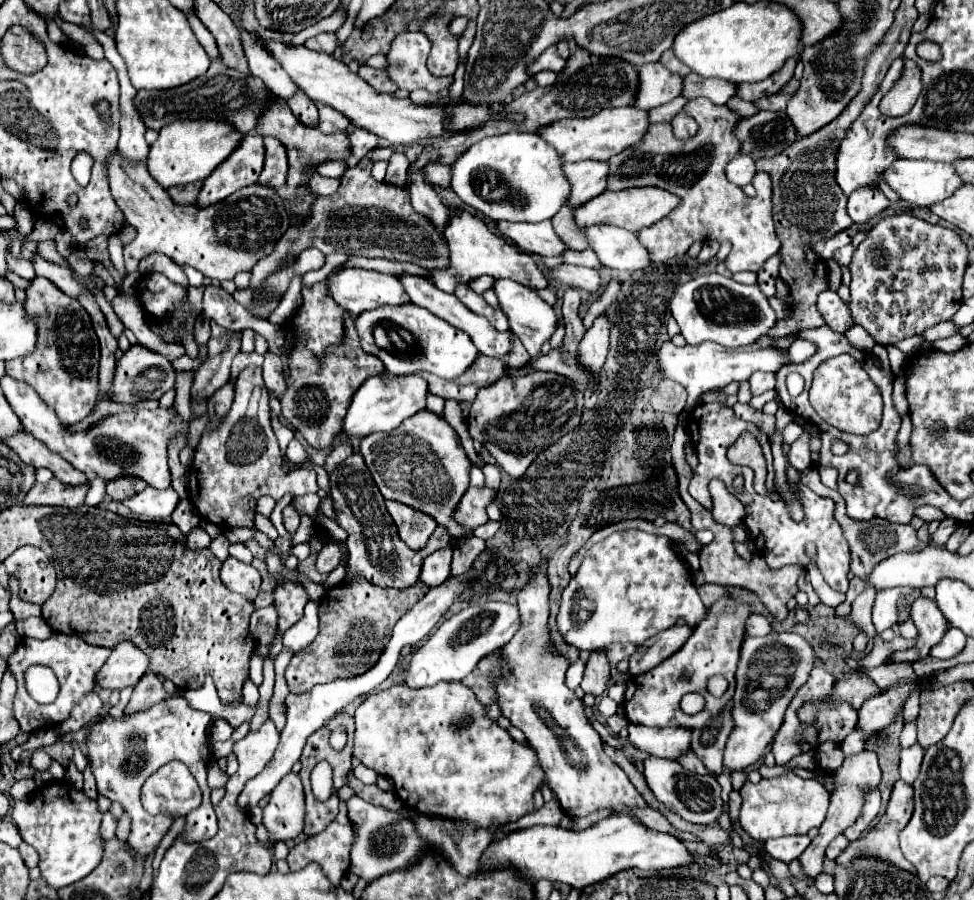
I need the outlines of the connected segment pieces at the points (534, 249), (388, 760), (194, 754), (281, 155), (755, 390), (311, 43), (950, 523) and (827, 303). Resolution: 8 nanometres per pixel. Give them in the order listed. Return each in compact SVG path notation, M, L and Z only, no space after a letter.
M550 220L528 224L528 222L498 222L504 236L512 238L524 252L538 256L560 256L568 250L554 232Z
M440 682L420 690L398 684L368 696L356 708L354 758L390 778L404 806L420 814L468 822L476 828L508 824L532 812L534 792L544 782L544 770L540 768L536 750L528 744L514 742L504 728L486 718L484 706L476 700L474 692L460 682Z
M166 698L158 706L138 710L134 714L122 714L120 718L112 718L106 714L98 722L92 724L88 736L86 736L86 756L92 768L92 774L96 778L98 792L106 796L112 802L120 802L124 812L130 816L130 836L128 836L128 846L134 848L136 854L142 854L142 858L150 856L156 852L162 836L170 828L170 818L168 816L150 816L140 802L140 790L142 782L154 774L160 766L180 760L184 762L192 776L196 778L198 786L202 788L202 806L192 810L186 816L186 826L182 830L184 842L202 842L208 840L216 834L216 814L210 802L210 786L206 782L208 776L208 766L210 766L210 722L212 716L206 712L198 712L190 708L182 698Z
M264 138L264 142L266 142L266 162L264 162L264 170L258 182L278 190L280 186L284 186L286 172L288 172L286 148L276 138Z
M754 372L748 382L752 388L752 396L760 396L768 390L774 390L774 384L776 384L774 374L770 374L770 372Z
M318 34L318 36L310 38L304 46L310 48L310 50L318 50L318 52L332 54L334 48L336 48L336 36L334 34Z
M946 518L944 522L940 522L940 526L938 526L938 530L930 536L930 544L936 544L936 546L944 546L946 544L946 540L950 538L950 534L956 530L956 520L952 520L952 518Z
M826 290L826 292L822 292L818 296L818 310L824 316L826 324L834 332L846 332L854 324L854 318L850 314L850 308L832 290Z

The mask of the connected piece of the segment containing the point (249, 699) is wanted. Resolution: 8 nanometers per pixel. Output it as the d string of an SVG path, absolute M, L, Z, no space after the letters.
M248 679L242 688L242 702L246 705L255 706L259 700L258 686Z

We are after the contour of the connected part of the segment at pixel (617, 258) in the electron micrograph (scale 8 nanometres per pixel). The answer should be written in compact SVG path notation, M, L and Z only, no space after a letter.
M590 226L584 228L590 248L598 254L600 262L614 270L642 270L652 264L646 246L638 240L636 232L618 226Z

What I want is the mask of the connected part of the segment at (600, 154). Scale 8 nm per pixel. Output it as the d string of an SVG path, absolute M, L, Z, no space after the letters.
M608 108L592 118L574 118L574 120L560 120L546 126L538 136L550 142L562 162L580 162L580 160L608 160L620 150L626 150L638 142L642 142L642 134L646 134L650 122L648 112L638 108Z

